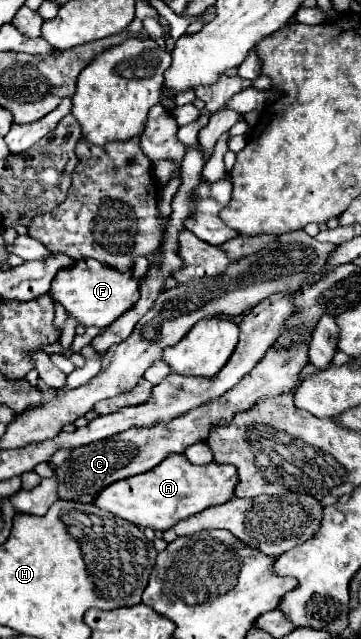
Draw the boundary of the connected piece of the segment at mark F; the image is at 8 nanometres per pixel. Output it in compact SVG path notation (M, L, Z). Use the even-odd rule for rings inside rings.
M92 258L76 262L72 268L58 272L52 280L50 294L54 300L62 302L68 314L72 314L84 326L108 326L118 316L128 312L140 298L140 282L132 270L118 272L106 264L100 264Z

